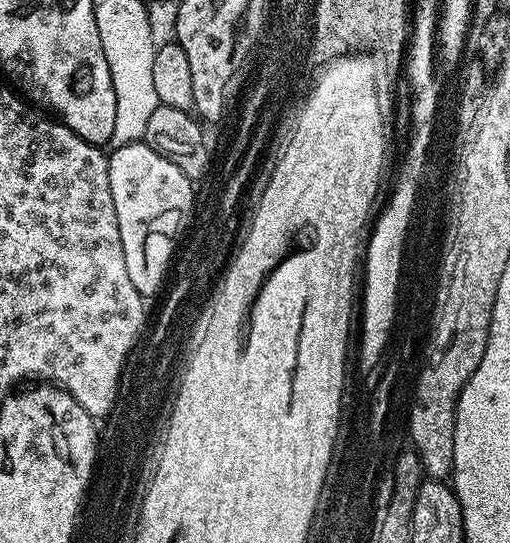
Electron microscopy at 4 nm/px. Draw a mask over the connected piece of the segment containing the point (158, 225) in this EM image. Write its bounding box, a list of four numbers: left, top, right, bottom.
[108,140,195,296]

